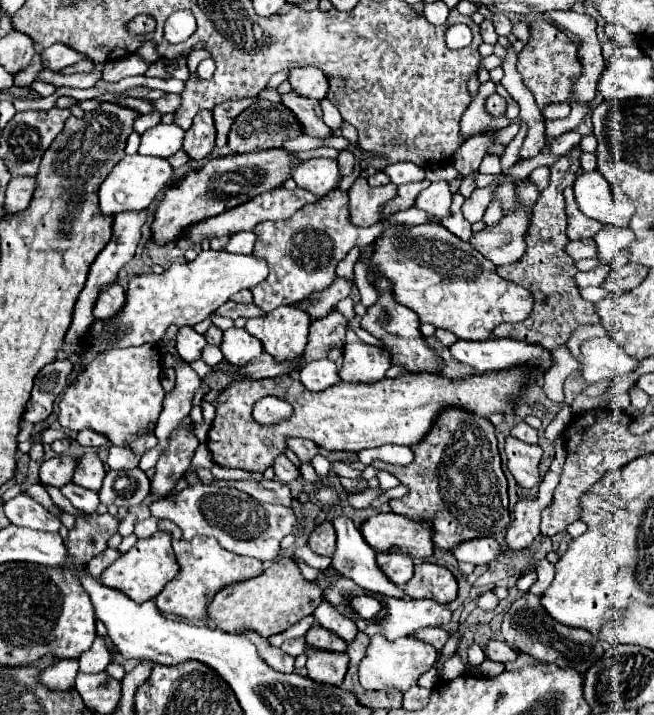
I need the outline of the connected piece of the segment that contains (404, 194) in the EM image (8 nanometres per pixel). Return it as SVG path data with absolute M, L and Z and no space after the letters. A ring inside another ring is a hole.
M422 180L422 182L412 182L412 184L402 184L402 186L398 186L396 198L392 198L392 200L382 208L382 218L380 218L380 220L384 222L384 220L388 220L392 214L412 207L420 190L424 190L428 184L430 184L428 180Z

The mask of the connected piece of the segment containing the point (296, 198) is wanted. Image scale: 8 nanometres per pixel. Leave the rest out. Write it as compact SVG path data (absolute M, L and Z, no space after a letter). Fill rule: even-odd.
M276 188L276 190L270 190L270 192L264 192L252 200L248 200L246 204L242 206L236 206L234 210L226 210L224 214L220 216L214 216L214 218L208 218L204 222L198 222L196 226L190 226L186 236L188 240L200 244L206 236L212 236L212 238L218 238L222 234L236 234L236 232L242 232L242 230L254 230L256 224L264 222L264 220L284 220L284 218L290 218L296 210L300 210L302 206L306 204L314 204L314 202L320 202L322 198L316 198L314 194L310 194L308 190L302 190L302 188L294 188L294 190L286 190L286 188Z

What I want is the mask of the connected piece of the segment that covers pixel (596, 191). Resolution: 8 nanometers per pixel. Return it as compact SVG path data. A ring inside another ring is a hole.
M582 172L574 182L574 196L580 212L592 220L602 224L614 224L626 228L630 216L634 214L634 206L626 196L612 190L612 186L594 172Z

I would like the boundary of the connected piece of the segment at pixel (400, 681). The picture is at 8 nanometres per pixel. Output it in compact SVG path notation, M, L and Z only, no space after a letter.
M380 634L370 638L370 646L366 650L366 656L360 662L360 684L364 686L364 690L398 690L398 692L406 692L408 688L412 688L418 678L428 672L432 668L432 664L436 662L436 650L430 644L418 642L414 638L400 638L400 640L386 640Z

